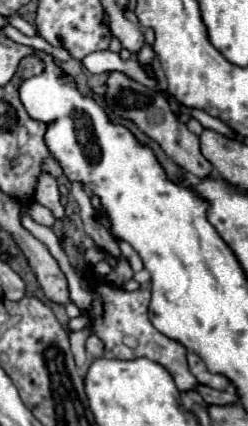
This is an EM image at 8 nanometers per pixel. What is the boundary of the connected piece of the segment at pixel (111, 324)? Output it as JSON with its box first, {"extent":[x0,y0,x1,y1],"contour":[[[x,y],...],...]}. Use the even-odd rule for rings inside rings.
{"extent":[83,280,197,392],"contour":[[[83,280],[85,288],[91,290],[91,294],[95,296],[93,300],[93,332],[103,340],[107,356],[109,358],[119,358],[119,360],[135,360],[135,358],[149,358],[157,364],[161,364],[173,378],[175,386],[185,392],[185,390],[193,390],[197,386],[195,376],[189,372],[187,366],[187,358],[185,358],[185,346],[179,344],[177,340],[167,338],[165,334],[161,334],[147,316],[147,308],[149,308],[149,298],[151,292],[149,290],[135,290],[135,292],[125,292],[121,288],[111,288],[107,282],[99,282],[99,280]],[[125,338],[135,338],[135,344],[131,346],[129,340]]]}

